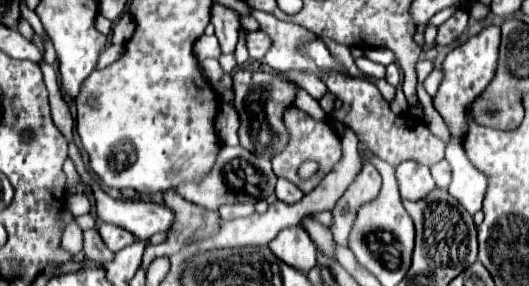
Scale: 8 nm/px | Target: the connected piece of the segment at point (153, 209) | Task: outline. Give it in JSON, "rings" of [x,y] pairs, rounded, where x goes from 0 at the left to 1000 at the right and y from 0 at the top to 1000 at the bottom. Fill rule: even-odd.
{"rings":[[[138,497],[129,503],[129,549],[138,563],[155,633],[172,654],[180,696],[181,752],[191,776],[221,783],[221,790],[244,804],[251,825],[259,825],[263,839],[274,839],[274,846],[278,846],[289,818],[297,818],[297,811],[316,811],[316,804],[323,797],[327,748],[323,748],[323,727],[319,727],[319,720],[304,720],[304,713],[293,713],[293,706],[270,706],[270,699],[259,699],[259,706],[255,706],[255,699],[236,699],[236,692],[217,699],[217,692],[210,692],[206,678],[198,678],[185,643],[174,633],[149,524]]]}

